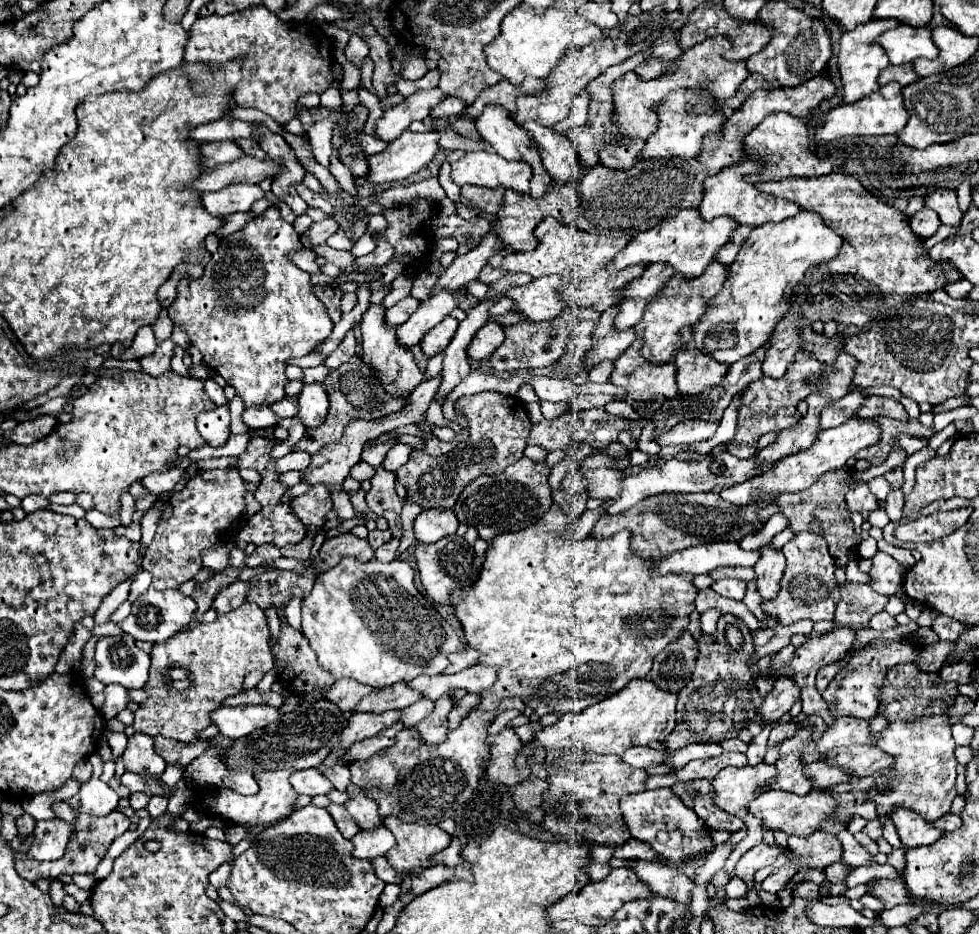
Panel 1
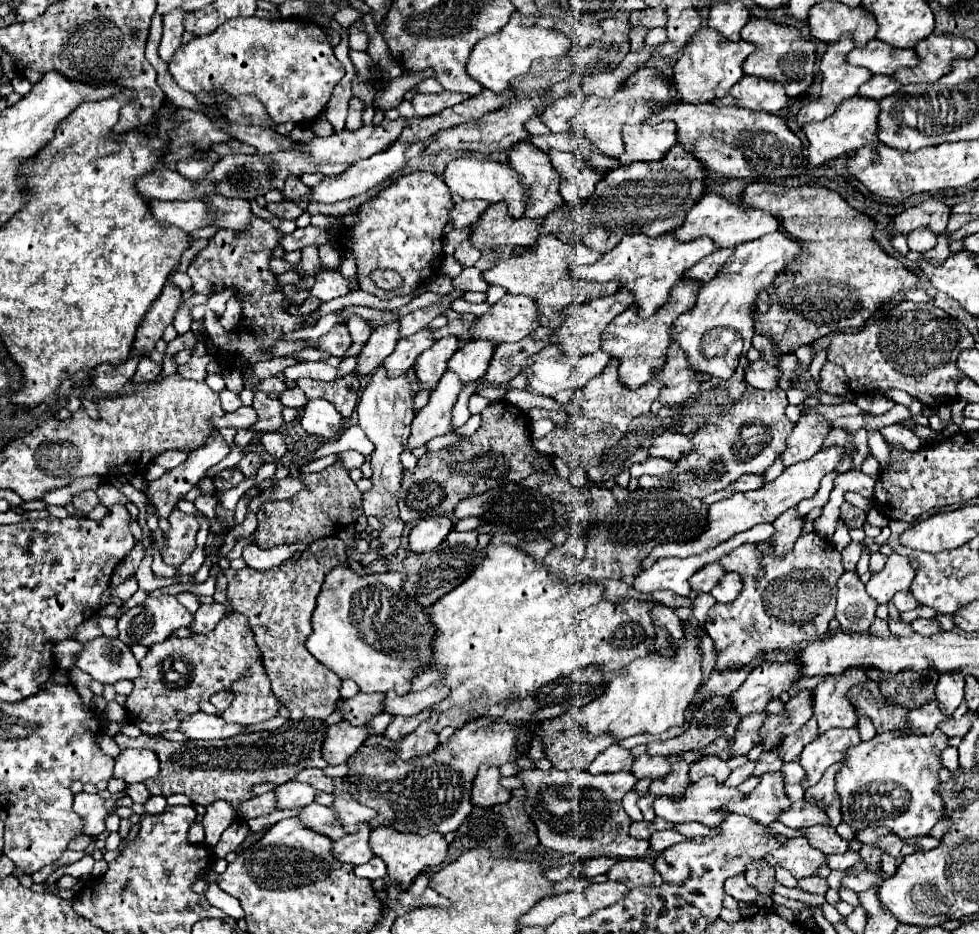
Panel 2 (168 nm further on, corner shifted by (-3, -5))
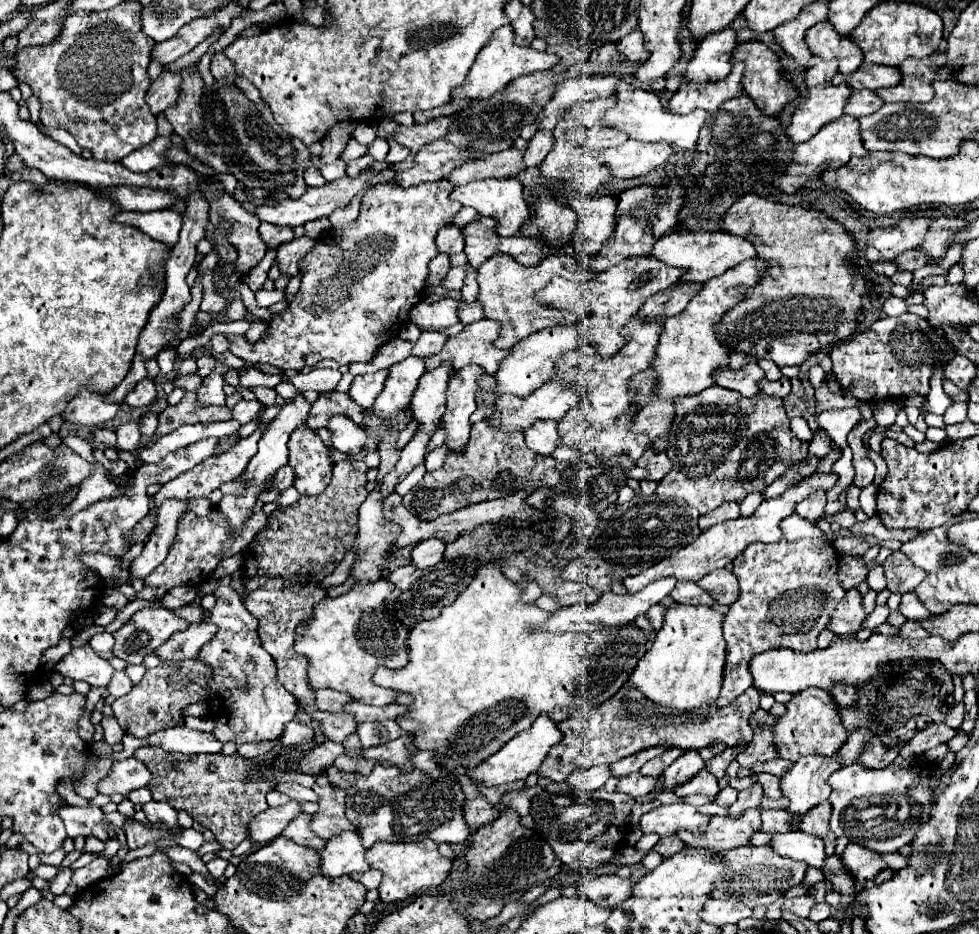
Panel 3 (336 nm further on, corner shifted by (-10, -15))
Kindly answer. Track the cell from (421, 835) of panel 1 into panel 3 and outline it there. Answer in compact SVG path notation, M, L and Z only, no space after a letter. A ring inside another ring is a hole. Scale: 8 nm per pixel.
M421 840L413 844L377 842L367 850L367 856L369 856L371 868L383 872L383 880L379 886L379 898L383 902L403 902L417 892L437 888L449 876L453 866L449 858L439 854L437 844L433 840Z

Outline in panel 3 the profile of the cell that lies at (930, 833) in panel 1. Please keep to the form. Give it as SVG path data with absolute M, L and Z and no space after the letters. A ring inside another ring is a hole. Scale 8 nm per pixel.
M849 844L841 854L845 868L857 882L865 882L877 876L877 872L885 870L887 864L879 852L873 852L861 844Z

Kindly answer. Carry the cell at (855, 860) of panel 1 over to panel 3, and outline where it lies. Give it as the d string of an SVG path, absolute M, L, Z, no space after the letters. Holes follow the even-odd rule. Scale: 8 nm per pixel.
M801 830L773 836L771 846L781 854L795 860L805 860L809 866L821 868L825 864L825 844L823 838L805 834Z

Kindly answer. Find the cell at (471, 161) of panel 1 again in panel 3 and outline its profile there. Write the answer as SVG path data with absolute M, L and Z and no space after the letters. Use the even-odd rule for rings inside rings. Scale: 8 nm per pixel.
M483 178L483 180L473 180L463 186L455 186L455 190L449 196L451 200L461 202L463 206L475 208L481 216L493 216L499 220L497 232L501 236L515 236L519 228L529 220L529 206L523 198L523 186L515 178Z

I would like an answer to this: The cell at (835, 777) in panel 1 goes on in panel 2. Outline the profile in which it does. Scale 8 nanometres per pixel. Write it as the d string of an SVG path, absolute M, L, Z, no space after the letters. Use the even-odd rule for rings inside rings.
M788 762L788 764L784 764L782 768L780 768L780 772L782 772L782 776L786 778L786 782L788 784L800 784L802 780L804 780L804 772L802 772L802 766L798 764L798 762Z

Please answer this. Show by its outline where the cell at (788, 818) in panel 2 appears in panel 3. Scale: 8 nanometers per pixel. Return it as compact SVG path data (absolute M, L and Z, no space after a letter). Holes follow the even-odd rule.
M765 810L761 814L761 830L775 836L775 834L783 834L783 832L793 832L799 830L801 826L801 816L797 814L789 814L787 810Z

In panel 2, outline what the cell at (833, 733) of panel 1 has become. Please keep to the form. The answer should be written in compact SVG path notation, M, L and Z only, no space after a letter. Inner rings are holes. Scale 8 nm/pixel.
M834 728L818 736L810 744L806 744L798 760L806 772L806 778L802 780L802 788L814 786L822 778L826 768L832 766L834 762L842 762L846 750L850 746L856 746L858 742L860 742L860 736L856 728L846 728L846 730Z

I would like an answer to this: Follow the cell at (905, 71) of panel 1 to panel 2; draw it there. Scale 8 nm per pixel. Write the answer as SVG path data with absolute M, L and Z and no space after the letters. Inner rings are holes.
M872 76L870 82L862 84L862 90L858 92L858 96L862 98L874 98L880 100L884 96L890 96L898 90L898 82L892 76Z

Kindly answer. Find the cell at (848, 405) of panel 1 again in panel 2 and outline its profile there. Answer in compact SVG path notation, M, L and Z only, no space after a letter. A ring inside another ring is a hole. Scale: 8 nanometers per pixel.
M810 408L806 416L802 416L800 422L794 426L790 438L786 440L786 450L782 452L784 468L796 462L810 460L822 448L824 436L828 432L830 432L828 422L816 410Z

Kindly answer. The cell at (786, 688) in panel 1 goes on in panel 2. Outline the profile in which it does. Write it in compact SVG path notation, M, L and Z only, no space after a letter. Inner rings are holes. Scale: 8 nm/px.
M766 712L750 714L740 720L734 738L730 740L730 756L748 754L760 742L760 726L766 718Z

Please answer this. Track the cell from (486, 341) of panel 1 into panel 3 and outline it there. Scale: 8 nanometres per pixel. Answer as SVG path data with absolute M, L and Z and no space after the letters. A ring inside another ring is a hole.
M477 364L457 370L447 388L447 410L443 414L443 428L447 432L447 446L451 450L461 450L469 440L471 422L469 416L475 412L475 392L479 390L479 378L485 372Z

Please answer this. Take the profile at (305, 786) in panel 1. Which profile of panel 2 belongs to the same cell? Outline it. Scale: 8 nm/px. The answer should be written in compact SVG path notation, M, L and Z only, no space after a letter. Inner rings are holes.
M290 780L290 782L284 782L282 786L278 786L276 794L278 794L276 810L286 810L286 808L298 808L298 806L306 806L306 804L314 802L316 790L310 784Z

